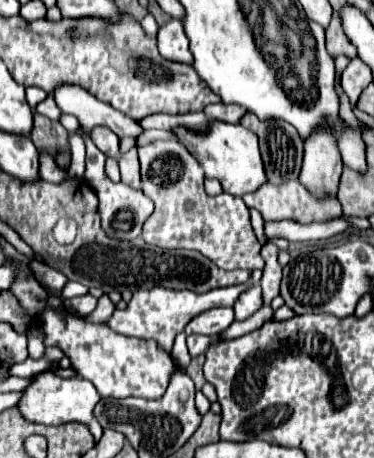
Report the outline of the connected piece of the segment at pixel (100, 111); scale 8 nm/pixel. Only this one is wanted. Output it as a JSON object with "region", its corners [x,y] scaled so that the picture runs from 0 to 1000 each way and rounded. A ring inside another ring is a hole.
{"region":[[[166,183],[139,201],[139,214],[171,249],[193,249],[214,258],[219,284],[241,297],[246,275],[273,271],[289,275],[299,288],[310,288],[321,301],[332,297],[374,297],[380,279],[353,262],[348,253],[332,253],[326,245],[310,245],[305,236],[283,231],[278,223],[246,214],[241,201],[198,188],[198,183]]]}

